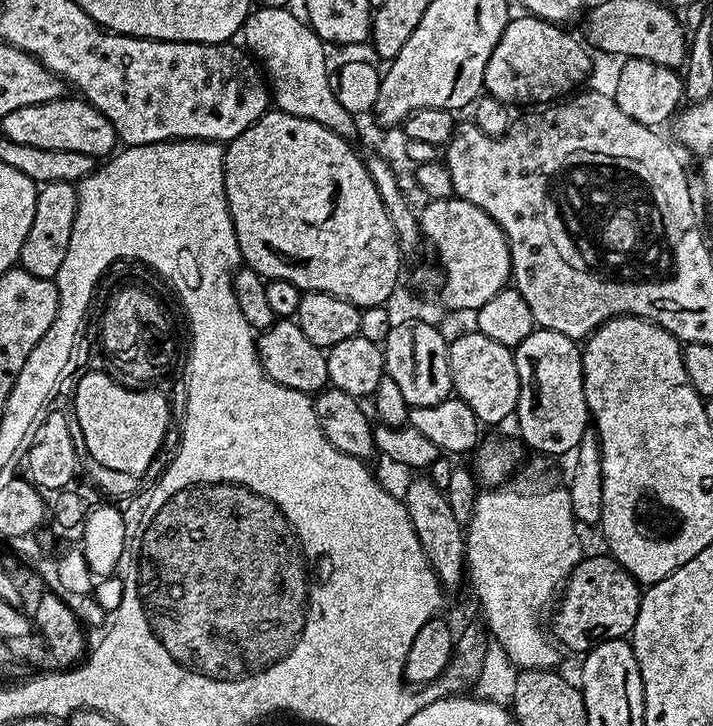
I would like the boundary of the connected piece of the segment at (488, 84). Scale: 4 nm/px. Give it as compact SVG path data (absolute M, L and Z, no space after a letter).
M520 14L517 20L516 17L509 19L502 38L498 38L498 46L494 46L494 54L490 54L490 62L486 62L483 91L509 106L543 106L579 89L583 85L580 83L587 78L588 71L592 68L592 60L588 57L589 49L583 43L580 45L570 33L563 32L564 30L559 24L550 20L539 20L531 14Z

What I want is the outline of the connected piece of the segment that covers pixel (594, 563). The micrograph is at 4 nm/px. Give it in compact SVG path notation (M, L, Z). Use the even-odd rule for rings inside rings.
M585 555L580 564L572 568L562 589L560 605L558 600L552 616L552 628L550 624L551 635L561 649L587 654L601 640L625 639L638 618L641 585L611 555L603 555Z

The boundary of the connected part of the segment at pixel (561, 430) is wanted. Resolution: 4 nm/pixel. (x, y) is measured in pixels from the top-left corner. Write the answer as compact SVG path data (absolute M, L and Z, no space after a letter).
M537 327L514 349L514 355L520 383L518 406L514 413L514 424L520 427L519 439L544 456L566 455L567 457L575 453L576 447L582 442L582 434L590 428L590 417L584 393L584 371L580 361L582 352L577 341L566 338L566 334L558 334L549 328Z

